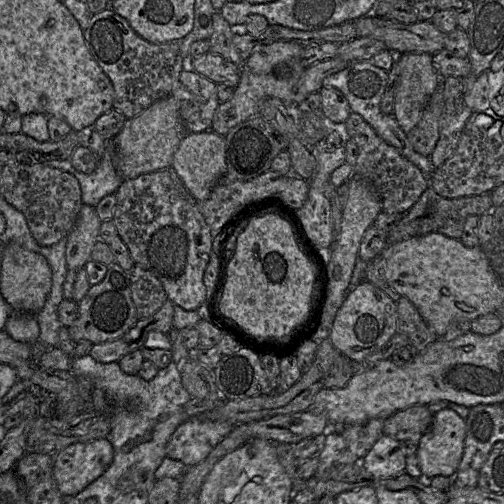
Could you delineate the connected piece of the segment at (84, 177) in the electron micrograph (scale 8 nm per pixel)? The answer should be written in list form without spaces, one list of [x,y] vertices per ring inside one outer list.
[[[106,141],[104,155],[97,163],[95,171],[90,174],[75,170],[70,160],[51,160],[44,164],[73,175],[80,185],[82,204],[92,207],[96,207],[105,196],[114,194],[123,182],[115,165],[113,141]]]

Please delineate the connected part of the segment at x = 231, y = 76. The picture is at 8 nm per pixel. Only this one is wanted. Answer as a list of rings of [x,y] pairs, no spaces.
[[[208,51],[191,58],[193,70],[214,83],[226,83],[236,87],[240,79],[240,68],[219,54]]]

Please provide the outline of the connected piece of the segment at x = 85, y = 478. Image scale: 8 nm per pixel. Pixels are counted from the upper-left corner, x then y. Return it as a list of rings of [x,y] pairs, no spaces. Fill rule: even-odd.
[[[107,438],[67,446],[54,457],[53,477],[65,498],[70,498],[99,478],[110,466],[114,449]]]

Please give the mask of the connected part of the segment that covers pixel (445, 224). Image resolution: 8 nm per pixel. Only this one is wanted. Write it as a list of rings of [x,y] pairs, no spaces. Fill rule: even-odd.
[[[428,186],[419,199],[403,215],[400,222],[387,234],[387,245],[432,232],[460,239],[465,220],[469,215],[477,215],[480,217],[482,214],[492,211],[493,208],[490,192],[447,199],[438,195],[431,186]]]

